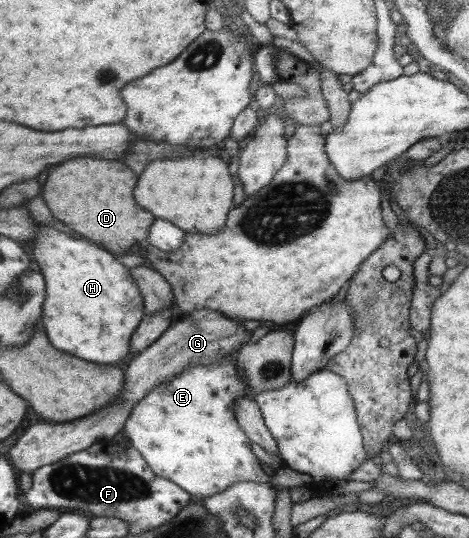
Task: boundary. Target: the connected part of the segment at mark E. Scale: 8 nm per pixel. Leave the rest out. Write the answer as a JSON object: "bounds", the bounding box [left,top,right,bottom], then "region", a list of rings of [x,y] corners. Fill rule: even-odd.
{"bounds":[123,350,272,502],"region":[[[233,350],[223,354],[210,364],[192,364],[170,380],[163,380],[133,406],[123,428],[128,433],[131,445],[144,457],[154,474],[175,482],[196,502],[218,492],[226,492],[232,483],[240,481],[272,484],[270,476],[252,452],[251,440],[234,416],[233,402],[238,397],[246,397],[247,389],[247,384],[240,379],[242,375],[238,375],[238,368],[235,367],[237,352]]]}

